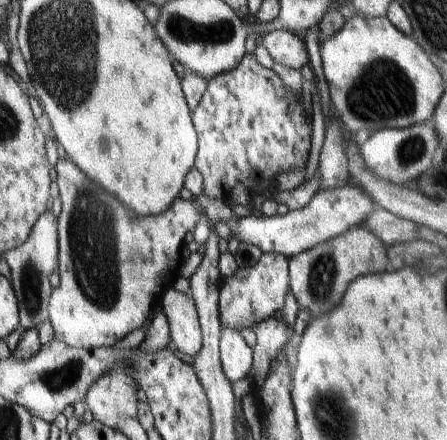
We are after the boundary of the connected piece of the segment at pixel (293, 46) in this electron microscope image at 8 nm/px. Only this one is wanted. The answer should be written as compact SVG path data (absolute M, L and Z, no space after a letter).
M276 29L266 32L262 37L262 45L270 57L283 66L300 71L310 65L306 45L302 35L292 33L286 29Z

